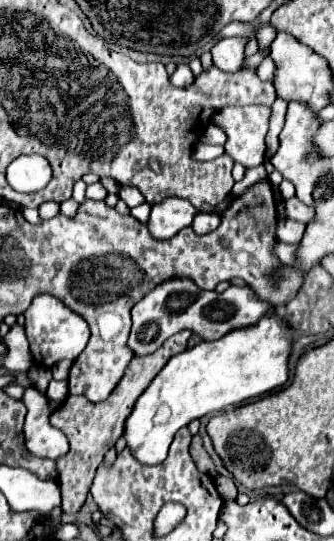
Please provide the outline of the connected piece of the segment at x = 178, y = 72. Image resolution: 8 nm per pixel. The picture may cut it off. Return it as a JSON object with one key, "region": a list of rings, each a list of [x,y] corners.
{"region":[[[179,63],[177,69],[175,69],[175,73],[171,75],[171,85],[173,87],[187,87],[193,81],[195,81],[195,77],[193,77],[189,65],[187,63]]]}

